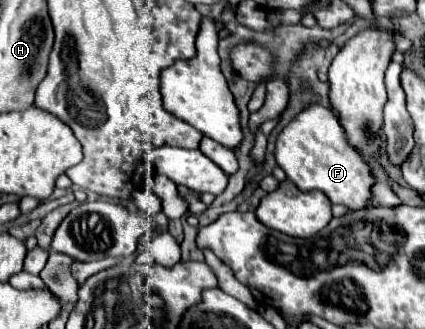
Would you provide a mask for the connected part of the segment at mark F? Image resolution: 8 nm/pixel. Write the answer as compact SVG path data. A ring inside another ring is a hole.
M309 105L279 133L275 157L287 179L295 183L299 191L323 191L331 203L345 205L349 211L377 205L371 195L371 187L375 185L371 167L359 157L359 151L347 143L335 113L323 105Z

